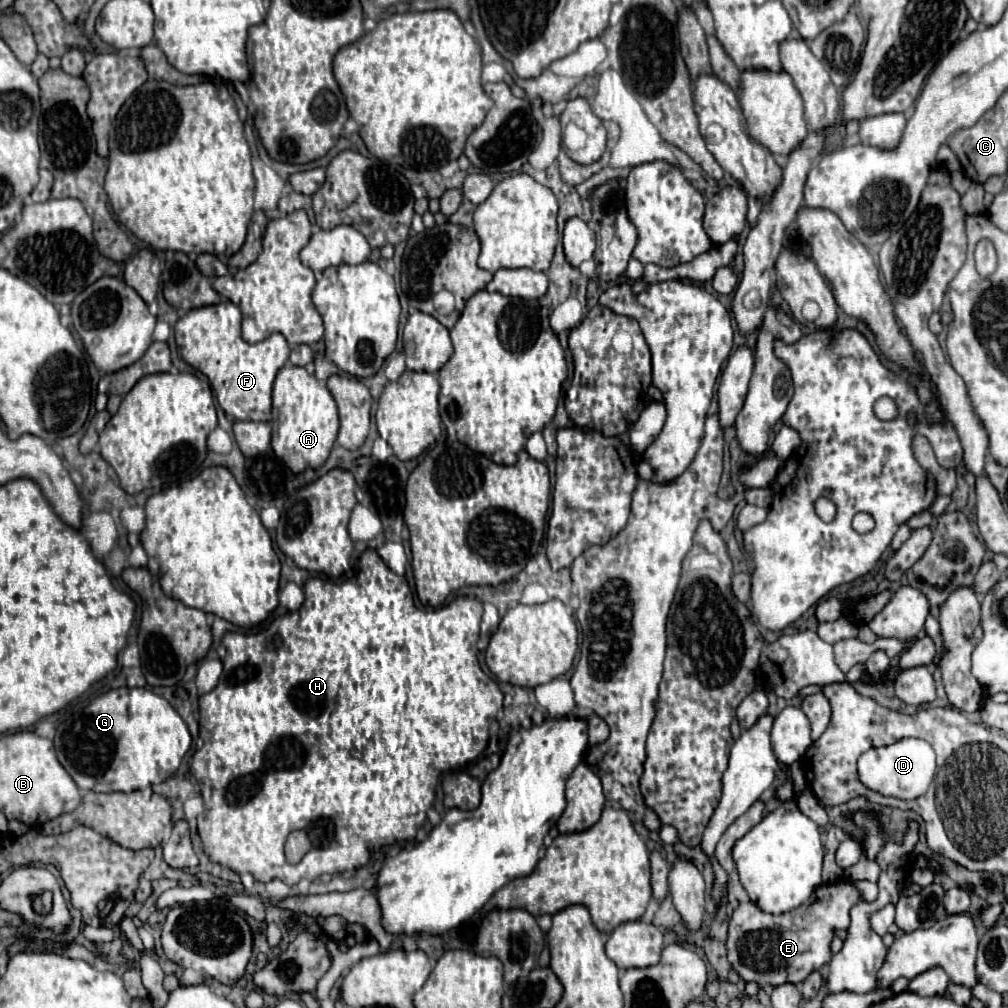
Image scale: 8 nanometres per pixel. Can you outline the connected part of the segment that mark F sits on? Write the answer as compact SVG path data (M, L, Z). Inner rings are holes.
M220 302L190 310L176 322L174 336L182 358L208 376L218 404L228 418L264 422L272 418L272 384L278 370L288 362L290 348L282 334L272 334L256 344L244 342L240 322L240 308L232 302Z

